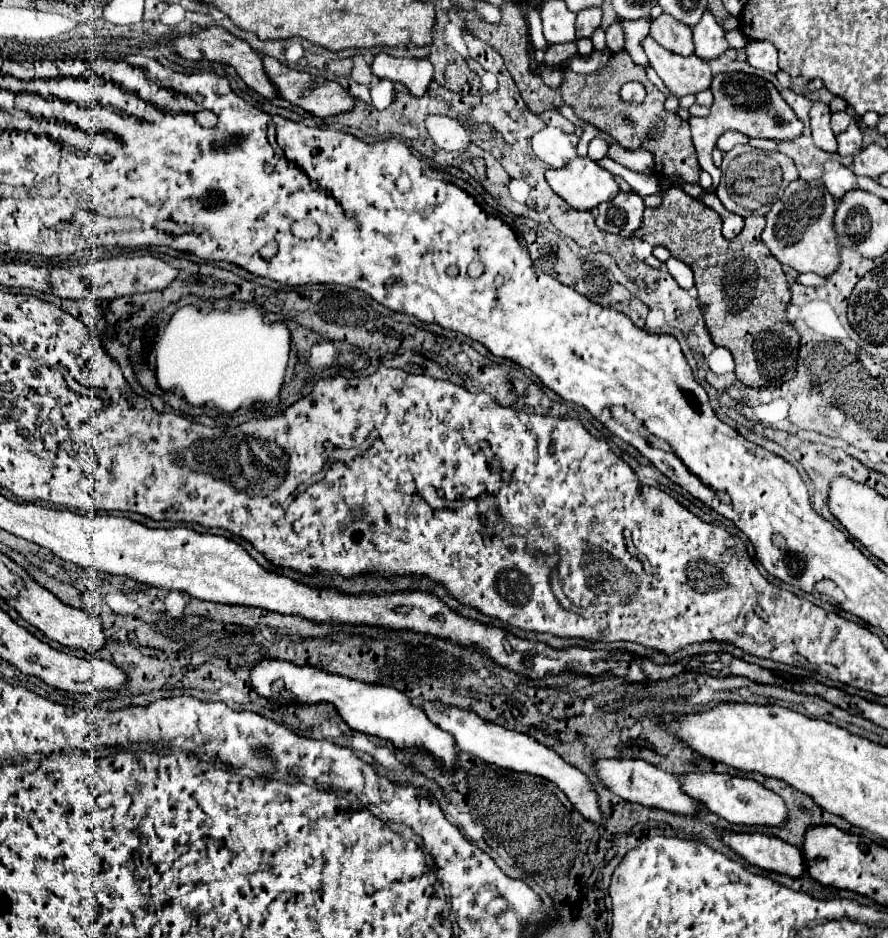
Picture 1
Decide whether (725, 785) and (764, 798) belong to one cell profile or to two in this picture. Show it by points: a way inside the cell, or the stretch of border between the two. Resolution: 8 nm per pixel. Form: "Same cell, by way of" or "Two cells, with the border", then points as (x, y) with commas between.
Same cell, by way of (722, 786), (742, 811)

